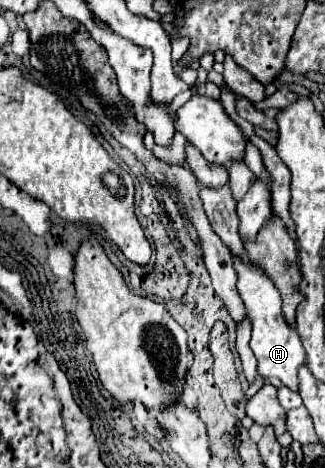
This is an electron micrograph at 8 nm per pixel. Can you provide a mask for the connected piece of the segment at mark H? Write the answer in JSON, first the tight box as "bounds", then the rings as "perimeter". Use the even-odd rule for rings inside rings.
{"bounds":[234,257,306,391],"perimeter":[[[234,257],[234,267],[238,271],[238,293],[246,305],[248,317],[252,319],[250,349],[254,351],[258,359],[258,373],[264,379],[278,377],[290,391],[298,391],[298,383],[300,383],[298,369],[306,361],[306,353],[304,353],[298,333],[292,327],[288,327],[282,317],[282,311],[280,311],[282,299],[280,299],[278,289],[272,285],[268,275],[260,267],[250,269],[244,263],[240,263],[238,257]]]}

